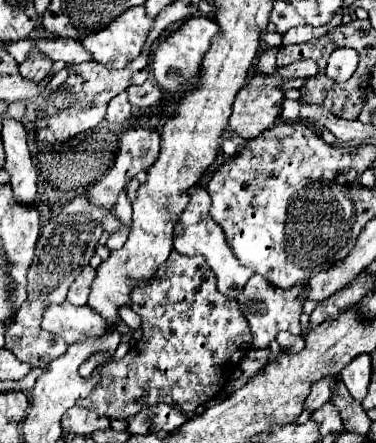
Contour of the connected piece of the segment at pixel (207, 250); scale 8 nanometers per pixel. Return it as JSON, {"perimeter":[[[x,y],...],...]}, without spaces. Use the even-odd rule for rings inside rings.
{"perimeter":[[[193,186],[189,188],[189,204],[187,208],[177,216],[177,222],[175,222],[175,228],[173,228],[173,246],[177,252],[181,254],[187,254],[187,256],[195,256],[195,254],[201,254],[205,256],[209,268],[215,272],[217,276],[217,290],[223,294],[223,296],[229,296],[229,298],[239,298],[239,294],[243,292],[245,284],[249,282],[249,278],[255,274],[251,268],[245,268],[239,264],[239,260],[233,256],[229,244],[225,242],[225,232],[221,230],[221,226],[217,222],[213,222],[213,218],[209,216],[209,210],[211,210],[211,198],[209,198],[209,192],[205,188],[199,188],[199,186]]]}

